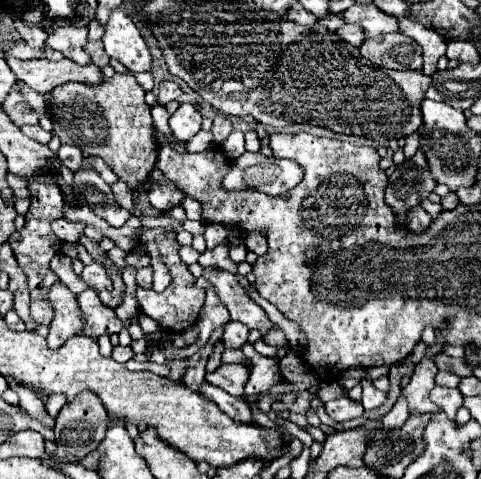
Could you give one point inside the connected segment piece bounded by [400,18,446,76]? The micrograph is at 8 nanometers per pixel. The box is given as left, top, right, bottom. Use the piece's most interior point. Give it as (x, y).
(434, 45)

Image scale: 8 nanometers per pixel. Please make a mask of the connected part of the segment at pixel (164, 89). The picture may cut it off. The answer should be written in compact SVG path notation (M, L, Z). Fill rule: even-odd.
M162 82L160 88L158 88L158 104L166 106L168 102L176 100L180 94L182 94L182 90L180 90L178 84L174 84L174 82Z

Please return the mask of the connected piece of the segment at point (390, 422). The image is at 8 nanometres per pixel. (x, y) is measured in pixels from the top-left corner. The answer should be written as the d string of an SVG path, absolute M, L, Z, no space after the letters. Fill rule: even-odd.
M400 396L396 402L396 406L382 418L382 424L388 432L392 432L394 428L400 428L406 418L409 416L408 404L406 404L406 399L403 396Z

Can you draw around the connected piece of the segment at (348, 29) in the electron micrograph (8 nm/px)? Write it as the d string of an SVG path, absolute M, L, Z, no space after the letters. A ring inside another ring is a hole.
M346 24L346 26L342 26L338 30L338 36L342 40L346 40L348 44L352 44L352 46L360 46L364 42L364 38L366 38L364 32L362 32L362 26L358 26L358 24Z

